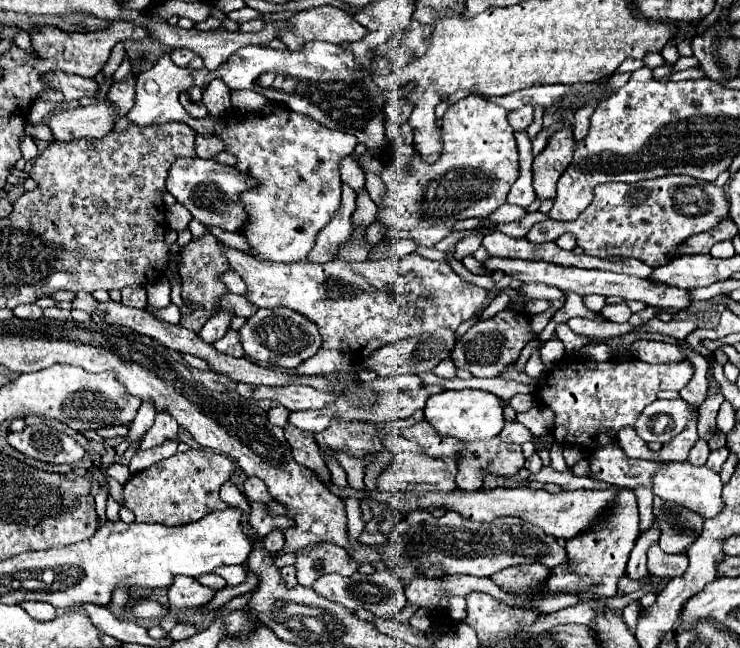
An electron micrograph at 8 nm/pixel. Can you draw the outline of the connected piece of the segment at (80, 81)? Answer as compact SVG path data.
M56 72L56 74L48 74L46 80L54 90L62 90L64 92L66 102L80 100L82 96L94 98L98 94L98 82L94 78L82 78L82 76Z

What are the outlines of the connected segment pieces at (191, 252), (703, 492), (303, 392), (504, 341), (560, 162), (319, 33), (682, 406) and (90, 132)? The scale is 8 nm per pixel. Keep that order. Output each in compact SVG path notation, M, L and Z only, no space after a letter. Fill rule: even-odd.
M206 234L202 236L200 240L196 242L190 242L188 246L184 246L180 250L182 254L182 262L180 262L180 276L182 276L182 298L188 298L196 304L200 304L202 308L206 310L212 310L218 306L220 298L228 292L224 282L220 280L220 274L230 270L228 268L228 262L222 254L222 248L220 248L220 242L212 236L212 234Z
M662 462L662 468L652 478L652 490L656 496L660 496L666 502L674 502L688 510L698 512L704 520L714 518L724 508L724 502L720 496L720 490L722 490L720 476L708 466L698 468L698 466L692 466L690 462Z
M256 386L254 400L276 400L278 404L286 406L288 410L314 410L324 408L328 402L334 402L336 396L328 392L314 390L310 386L286 386L286 388L270 388L270 386Z
M502 310L496 316L488 320L476 322L454 346L450 358L454 360L456 368L468 370L472 376L478 378L494 378L500 376L500 370L504 366L510 366L518 360L522 348L532 342L538 334L530 328L530 316L528 314L512 314L512 310Z
M562 128L550 138L544 152L534 158L532 186L538 200L548 200L556 196L556 182L572 162L574 146L576 142L572 136L572 128Z
M320 6L320 8L312 8L312 10L302 10L300 14L292 16L288 22L292 22L292 32L284 32L280 34L280 40L290 48L290 50L300 50L300 46L304 46L304 42L314 42L314 40L322 40L322 42L332 42L332 44L352 44L356 40L362 40L364 34L368 34L364 30L362 24L358 24L354 20L352 14L348 14L346 10L334 8L334 6Z
M682 398L656 400L642 410L634 428L644 442L666 444L684 430L690 416L692 412L688 408L688 402L684 402Z
M106 102L78 106L74 110L64 110L50 118L50 128L54 132L54 140L72 142L78 138L104 138L110 134L116 122L114 106Z

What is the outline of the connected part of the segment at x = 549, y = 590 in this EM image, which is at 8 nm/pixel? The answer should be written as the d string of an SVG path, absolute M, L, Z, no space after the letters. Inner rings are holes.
M620 488L620 494L616 498L616 504L612 506L610 514L604 518L604 522L596 524L590 532L580 534L578 538L572 538L566 542L566 556L568 562L554 566L550 570L548 582L544 584L544 590L540 592L542 596L552 596L552 594L576 594L580 602L590 602L590 600L606 600L616 596L618 592L618 580L626 574L626 564L628 564L628 554L640 536L638 528L638 504L636 496L632 490Z

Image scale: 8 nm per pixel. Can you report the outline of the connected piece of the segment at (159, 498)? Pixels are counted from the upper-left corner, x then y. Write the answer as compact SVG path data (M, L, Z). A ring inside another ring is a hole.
M208 450L178 452L172 458L152 464L150 472L148 468L136 472L136 476L132 476L124 484L122 504L136 514L136 522L166 524L166 526L190 524L214 510L228 508L220 500L220 486L230 480L234 470L236 470L234 462L218 452L208 452Z

